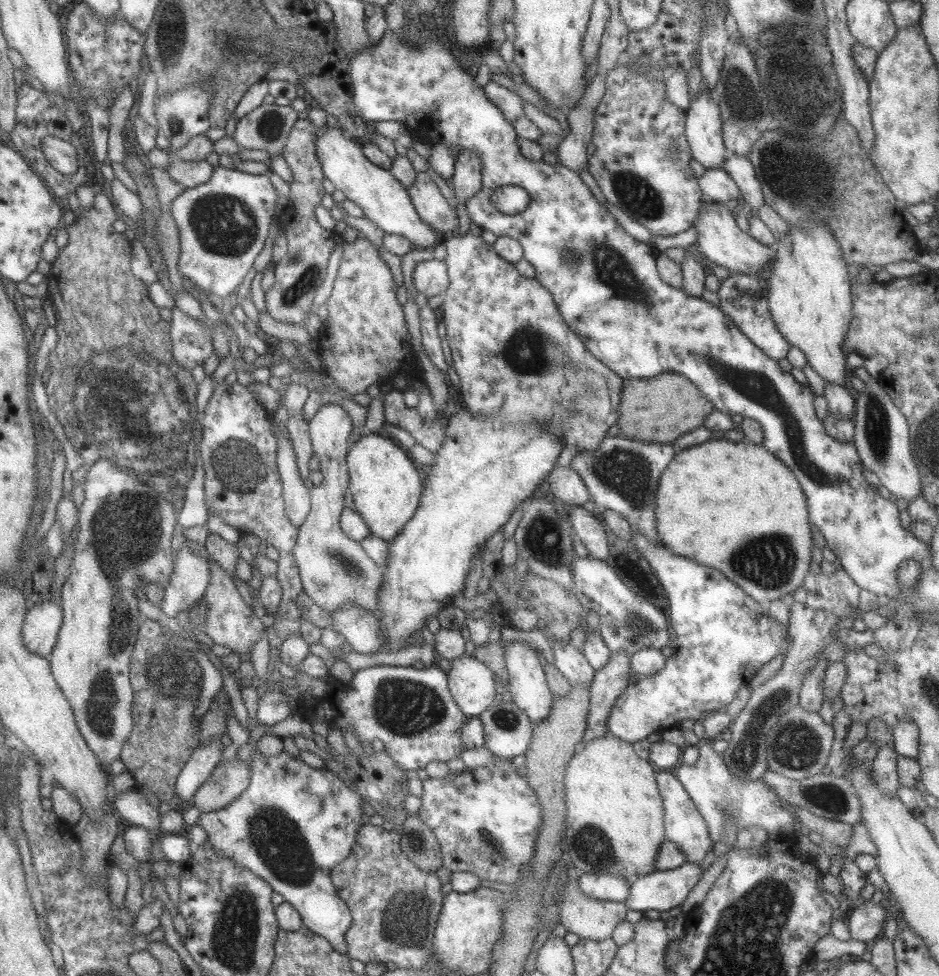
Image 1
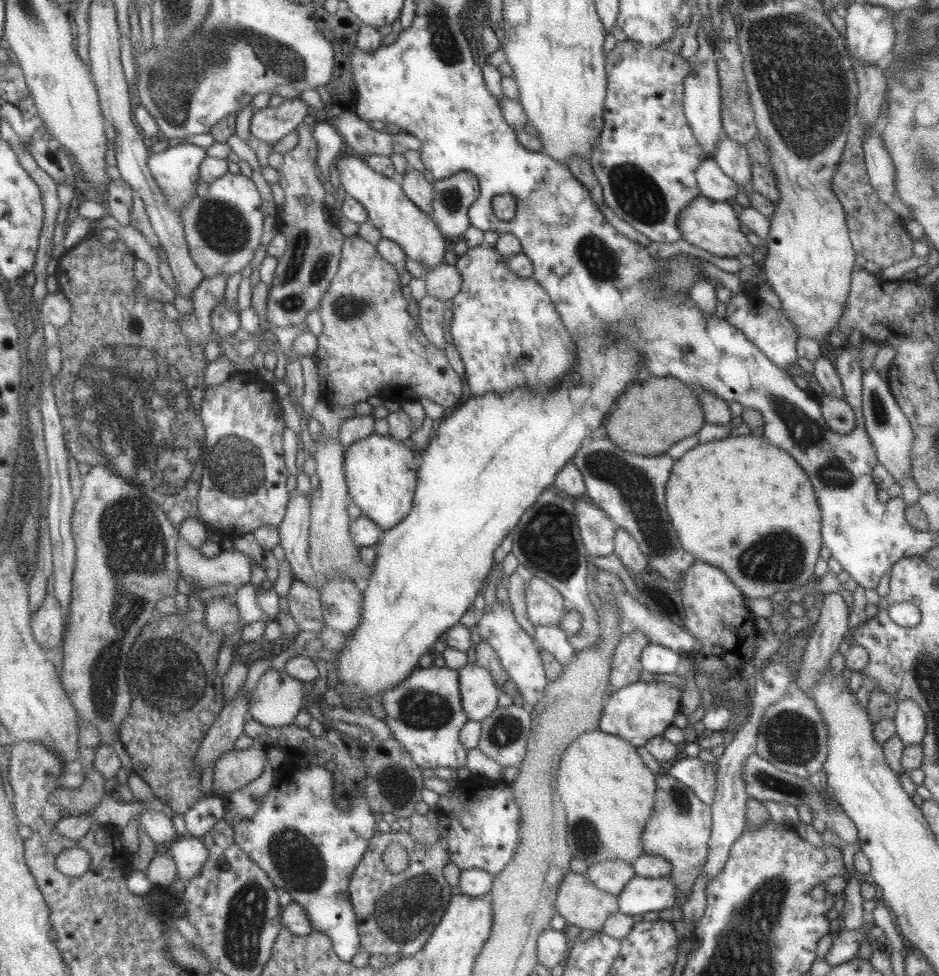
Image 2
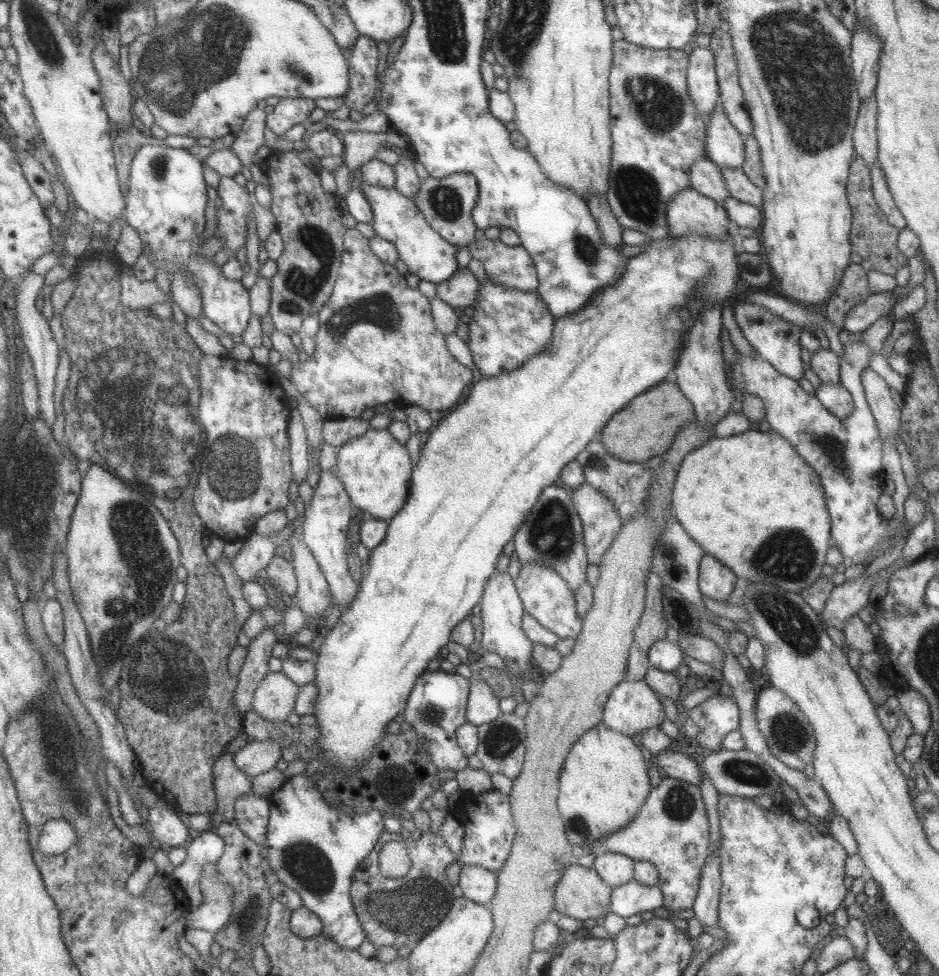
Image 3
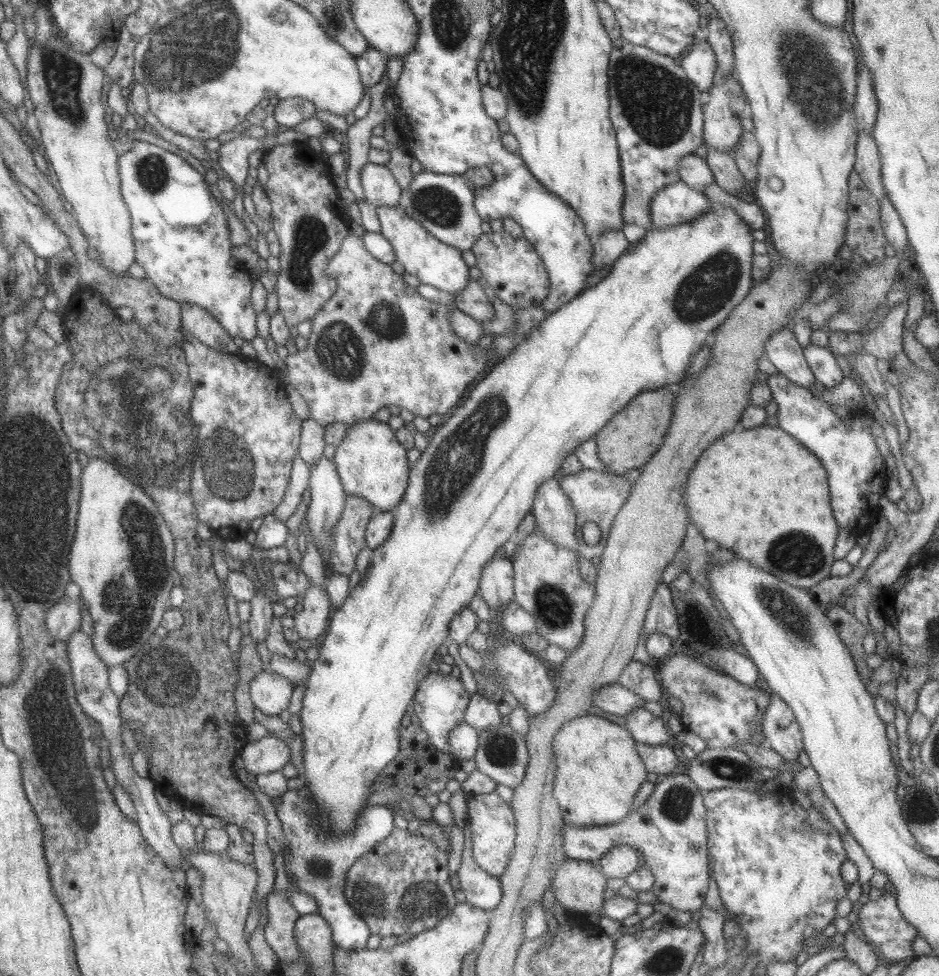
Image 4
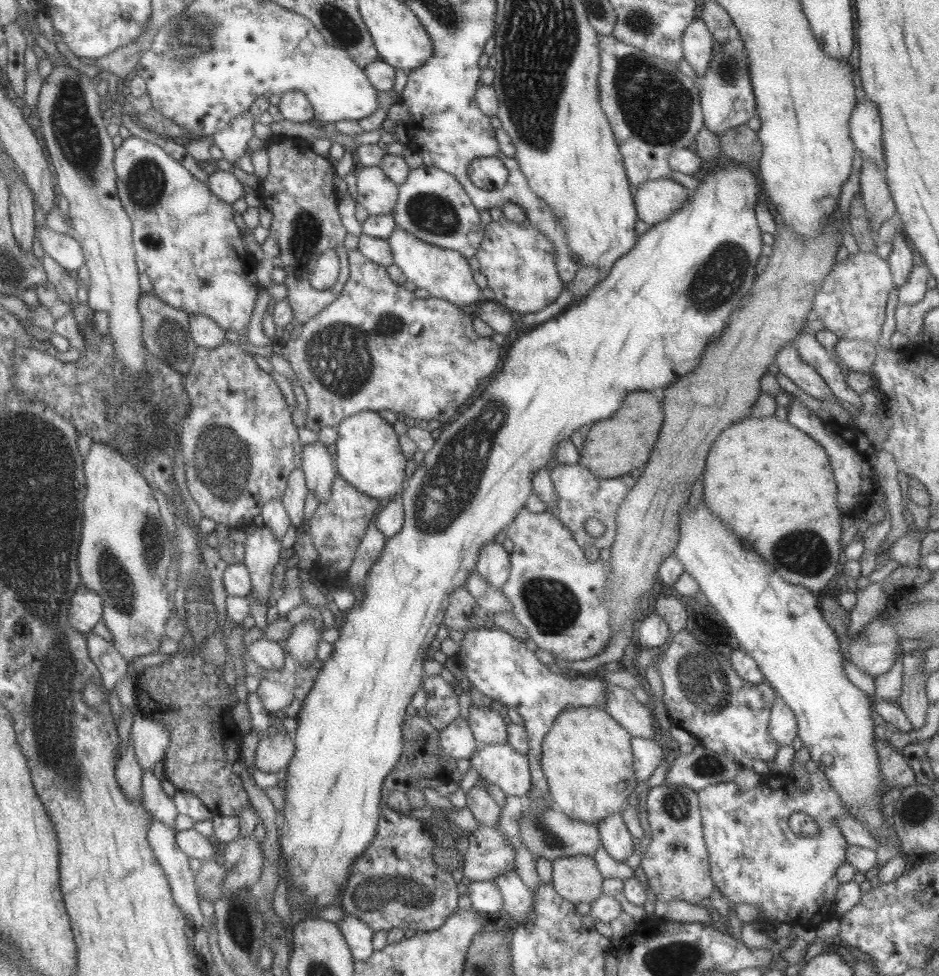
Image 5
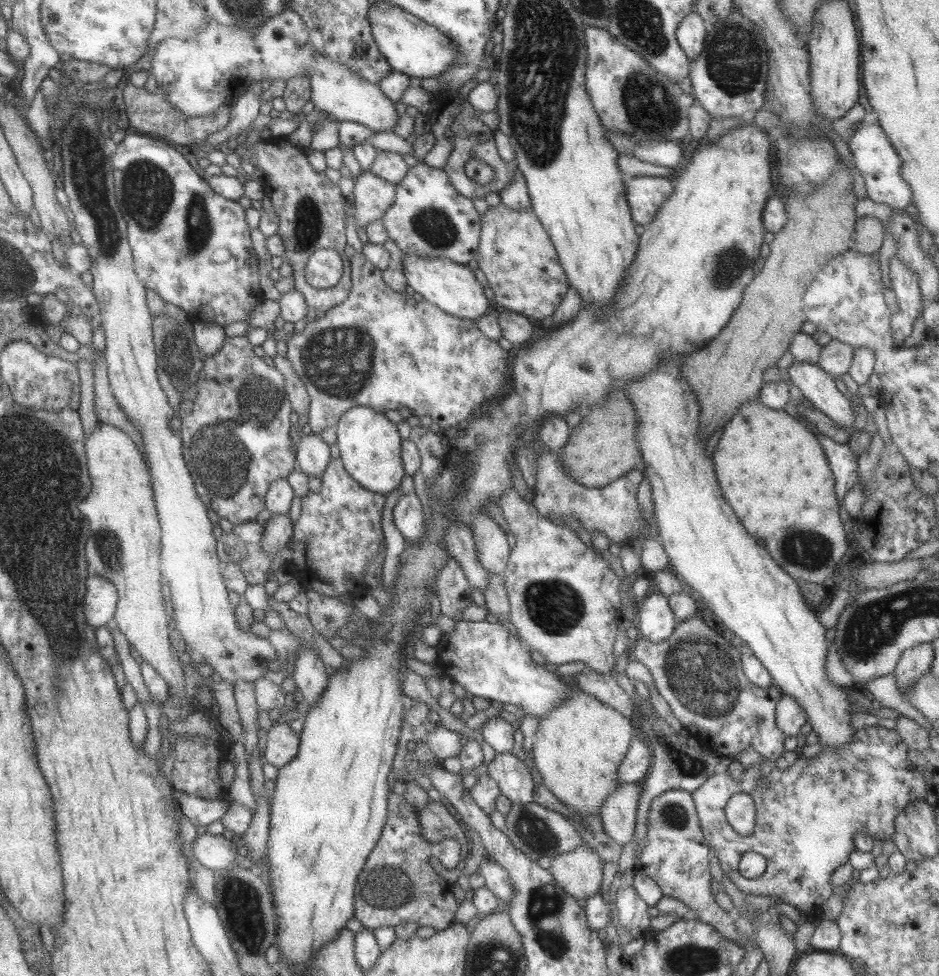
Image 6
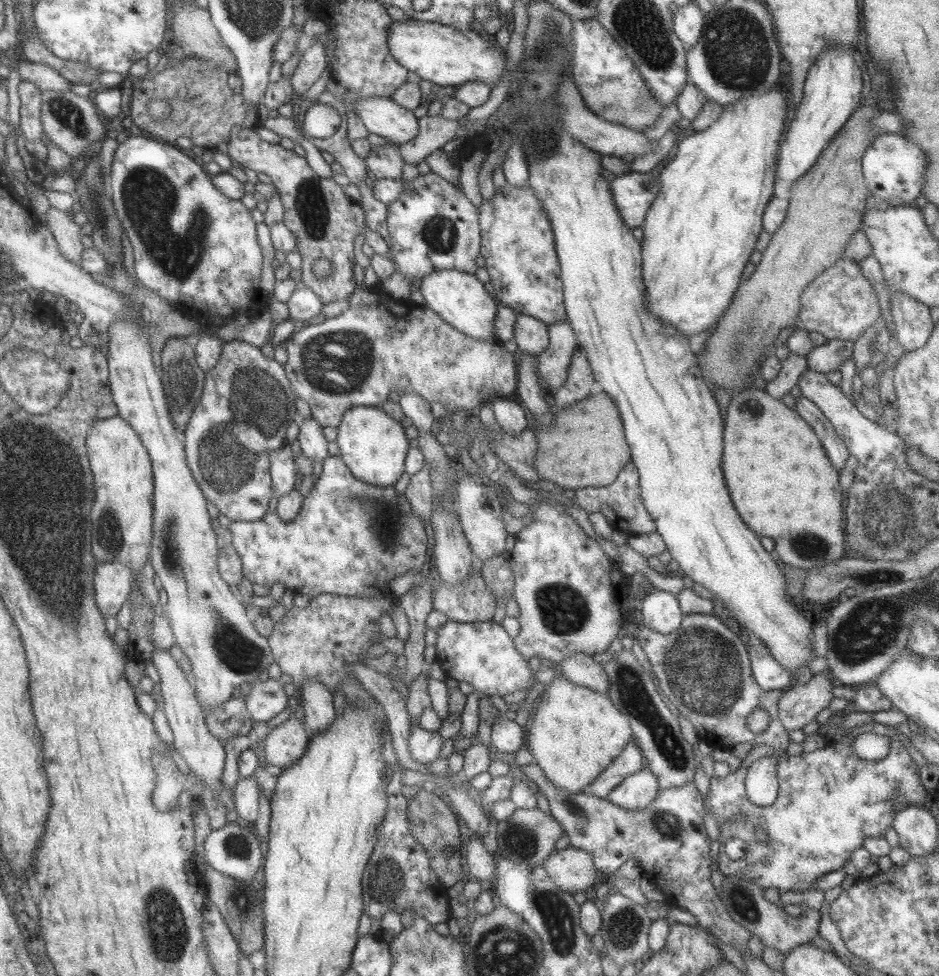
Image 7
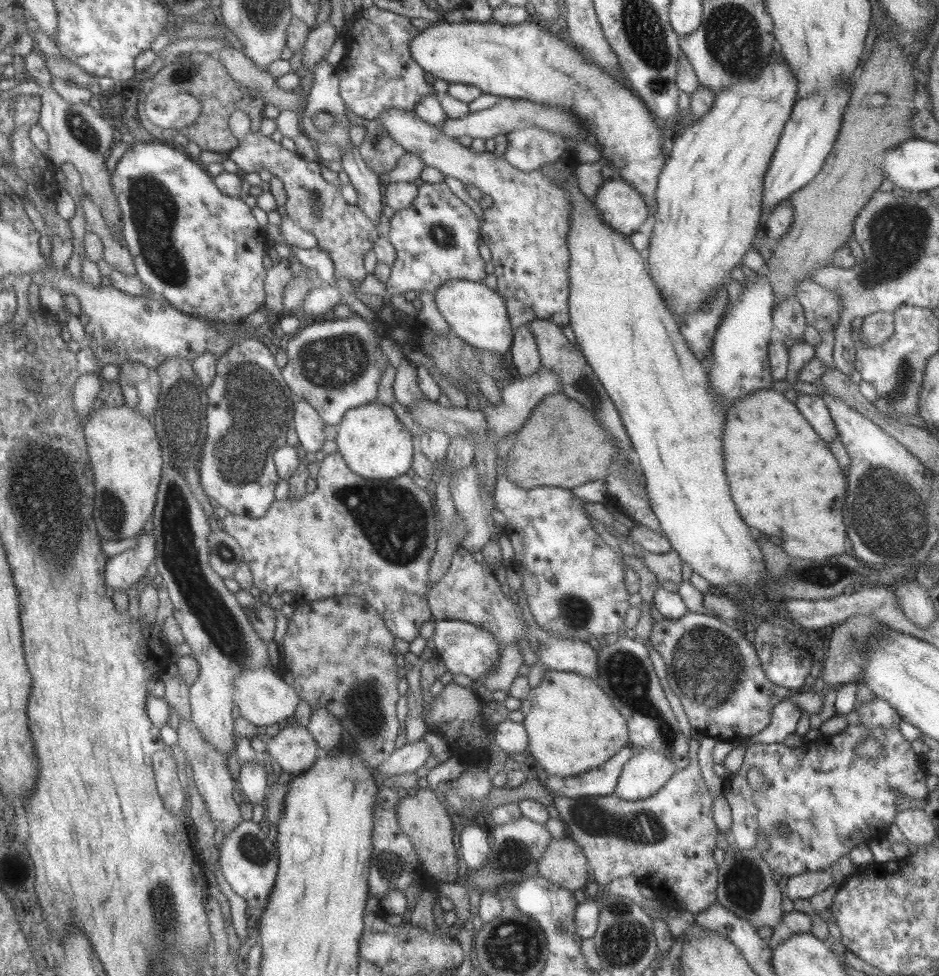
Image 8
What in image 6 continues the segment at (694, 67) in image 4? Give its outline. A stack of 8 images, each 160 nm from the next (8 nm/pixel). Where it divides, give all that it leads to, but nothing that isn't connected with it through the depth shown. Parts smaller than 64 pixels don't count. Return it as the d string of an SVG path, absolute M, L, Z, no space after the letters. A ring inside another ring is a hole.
M694 11L681 20L675 31L675 36L687 58L693 59L699 56L703 50L703 43L708 30L707 24Z

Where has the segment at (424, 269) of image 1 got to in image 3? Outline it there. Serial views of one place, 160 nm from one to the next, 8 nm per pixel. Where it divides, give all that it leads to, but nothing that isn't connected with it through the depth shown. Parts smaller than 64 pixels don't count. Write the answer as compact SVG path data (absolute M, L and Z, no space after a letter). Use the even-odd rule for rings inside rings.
M457 267L447 280L435 283L435 297L453 308L469 306L474 301L479 285L467 267Z

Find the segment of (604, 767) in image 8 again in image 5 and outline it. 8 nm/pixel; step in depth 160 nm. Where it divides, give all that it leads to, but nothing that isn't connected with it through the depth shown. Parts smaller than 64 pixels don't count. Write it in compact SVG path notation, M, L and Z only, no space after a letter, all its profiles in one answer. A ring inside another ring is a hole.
M632 737L630 747L633 755L632 767L638 780L646 781L667 756L656 738Z

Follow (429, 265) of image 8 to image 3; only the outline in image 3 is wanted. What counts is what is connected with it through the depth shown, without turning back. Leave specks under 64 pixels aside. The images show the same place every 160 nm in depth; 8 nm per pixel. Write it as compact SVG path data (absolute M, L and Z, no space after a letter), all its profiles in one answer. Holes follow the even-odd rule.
M454 173L439 179L428 176L419 182L419 192L413 202L418 211L428 220L431 228L448 244L462 248L474 239L476 231L471 211L478 195L477 180L466 173Z

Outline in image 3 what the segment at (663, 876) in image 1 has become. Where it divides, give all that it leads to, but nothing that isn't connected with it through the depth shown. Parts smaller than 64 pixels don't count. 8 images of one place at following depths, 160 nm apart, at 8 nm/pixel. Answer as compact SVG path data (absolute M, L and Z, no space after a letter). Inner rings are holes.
M631 879L625 884L612 887L609 912L627 918L627 916L633 916L634 914L640 915L645 910L652 911L654 908L662 906L662 904L662 892L657 885L644 885L635 879Z

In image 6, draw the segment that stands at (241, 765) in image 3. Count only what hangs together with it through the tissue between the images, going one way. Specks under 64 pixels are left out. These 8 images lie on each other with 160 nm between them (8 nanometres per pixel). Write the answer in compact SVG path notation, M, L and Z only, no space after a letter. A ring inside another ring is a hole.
M280 720L267 730L264 761L279 769L296 755L298 744L298 734Z

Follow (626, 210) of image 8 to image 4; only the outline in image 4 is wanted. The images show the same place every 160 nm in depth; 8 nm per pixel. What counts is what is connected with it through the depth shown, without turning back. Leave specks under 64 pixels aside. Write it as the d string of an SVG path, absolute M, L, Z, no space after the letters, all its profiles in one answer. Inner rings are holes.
M681 180L673 182L658 190L653 197L650 206L651 229L665 230L685 224L710 208L709 199L702 192L693 190Z

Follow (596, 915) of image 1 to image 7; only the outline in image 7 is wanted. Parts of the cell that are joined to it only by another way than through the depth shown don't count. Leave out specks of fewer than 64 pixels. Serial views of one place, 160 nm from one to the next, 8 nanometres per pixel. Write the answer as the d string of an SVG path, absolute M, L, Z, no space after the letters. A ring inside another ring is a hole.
M573 846L553 851L541 867L563 892L572 895L576 892L589 893L597 874L588 852Z

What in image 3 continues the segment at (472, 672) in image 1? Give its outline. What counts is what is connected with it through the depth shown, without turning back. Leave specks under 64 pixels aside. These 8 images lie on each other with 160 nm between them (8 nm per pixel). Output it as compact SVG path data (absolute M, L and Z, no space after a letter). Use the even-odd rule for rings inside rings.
M472 677L469 681L465 718L466 722L477 728L495 720L500 714L498 698L493 694L491 687L479 677Z

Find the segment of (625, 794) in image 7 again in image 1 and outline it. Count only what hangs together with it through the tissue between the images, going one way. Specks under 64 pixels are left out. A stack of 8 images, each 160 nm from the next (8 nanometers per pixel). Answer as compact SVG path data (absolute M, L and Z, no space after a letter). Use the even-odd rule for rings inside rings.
M579 873L576 883L578 891L593 900L623 903L630 891L630 884L625 879L611 874Z

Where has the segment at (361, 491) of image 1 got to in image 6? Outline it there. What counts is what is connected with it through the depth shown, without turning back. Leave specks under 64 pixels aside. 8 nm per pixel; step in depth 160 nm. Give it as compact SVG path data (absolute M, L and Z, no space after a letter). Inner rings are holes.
M362 406L349 408L334 426L336 444L345 472L369 492L387 496L398 488L403 478L404 468L400 457L402 439L395 426L396 424L390 422L383 412Z

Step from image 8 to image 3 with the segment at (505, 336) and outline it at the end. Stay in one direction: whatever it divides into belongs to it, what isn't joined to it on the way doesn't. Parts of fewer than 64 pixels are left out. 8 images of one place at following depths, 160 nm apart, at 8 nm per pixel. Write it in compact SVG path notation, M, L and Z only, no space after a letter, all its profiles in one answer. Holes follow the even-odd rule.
M358 175L355 177L355 186L359 186L365 200L369 203L373 213L371 224L376 236L393 244L399 259L407 266L410 274L420 279L438 283L447 280L457 270L455 263L459 248L448 244L431 228L428 220L418 211L412 199L401 196L394 188L379 188L365 184Z

